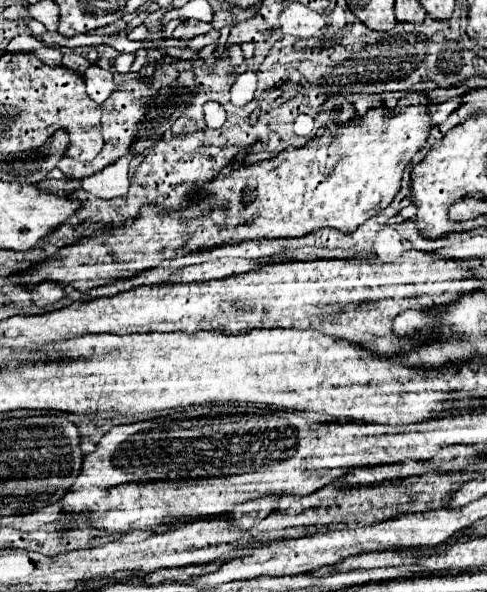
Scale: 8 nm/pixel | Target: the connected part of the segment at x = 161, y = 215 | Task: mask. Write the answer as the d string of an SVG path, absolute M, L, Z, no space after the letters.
M408 106L388 118L386 130L368 134L366 140L340 142L324 134L302 148L288 148L274 160L246 164L230 176L214 178L204 194L180 212L144 206L140 216L116 230L102 230L20 272L20 284L32 288L40 282L58 282L78 292L138 276L156 266L156 260L178 258L196 250L238 244L258 238L300 238L320 228L354 232L368 218L382 212L398 194L404 168L424 146L430 134L428 106Z

